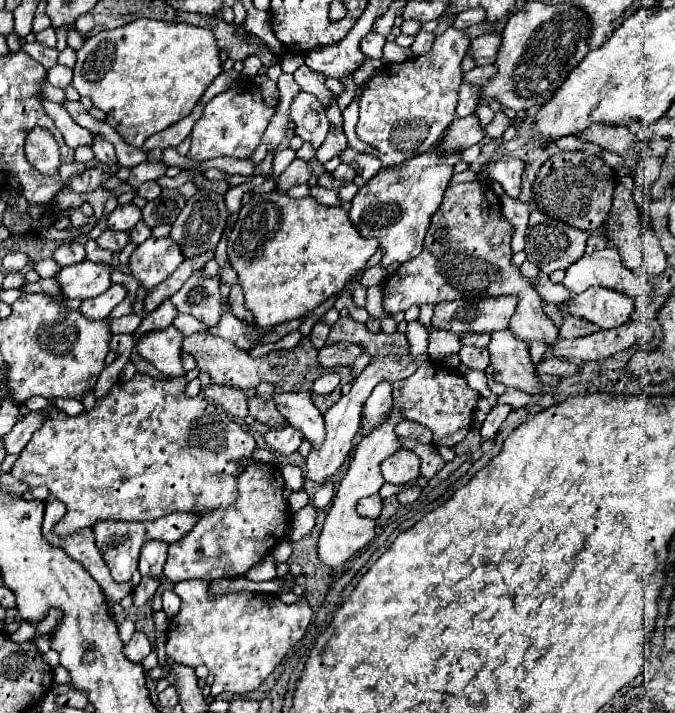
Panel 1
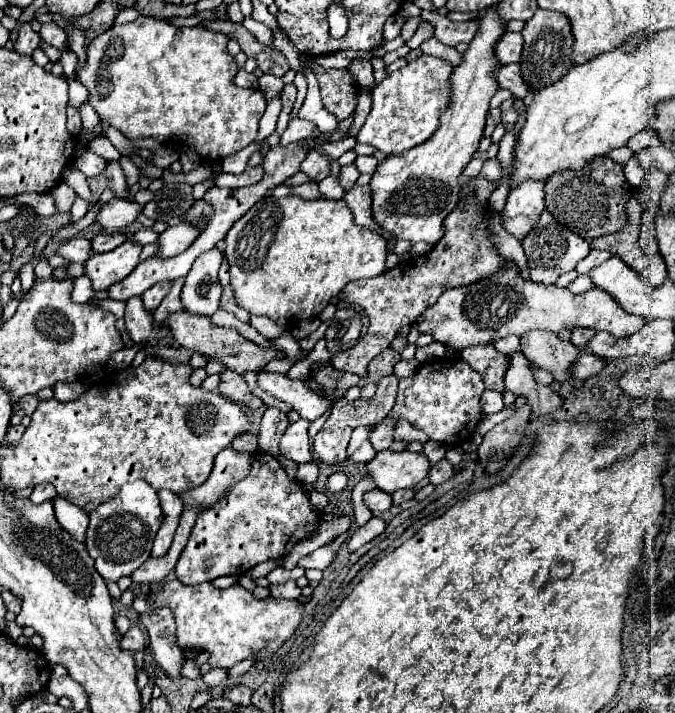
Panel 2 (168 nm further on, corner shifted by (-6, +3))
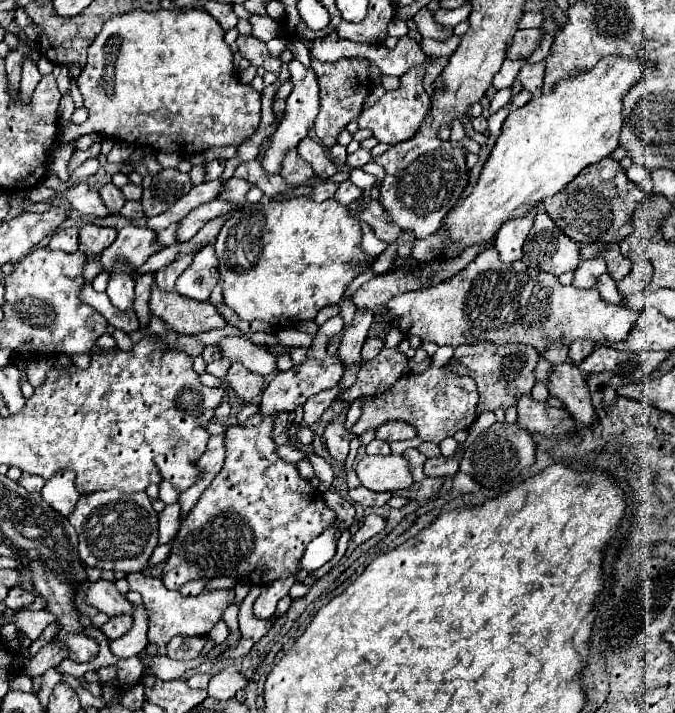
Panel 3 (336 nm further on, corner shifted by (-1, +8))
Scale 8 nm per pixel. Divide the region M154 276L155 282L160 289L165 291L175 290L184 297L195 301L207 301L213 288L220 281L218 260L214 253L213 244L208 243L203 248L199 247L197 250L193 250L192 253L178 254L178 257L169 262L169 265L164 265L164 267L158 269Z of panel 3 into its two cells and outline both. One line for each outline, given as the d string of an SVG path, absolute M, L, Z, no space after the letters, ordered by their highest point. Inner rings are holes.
M208 243L196 252L189 268L177 278L174 290L189 299L205 302L211 296L218 281L220 275L217 256L213 244Z
M202 247L197 250L193 250L192 253L178 254L178 257L174 258L169 265L164 265L161 269L158 269L155 276L155 282L160 289L165 291L171 291L175 288L177 278L181 276L185 269L189 268L193 259L195 258L196 252L199 252Z

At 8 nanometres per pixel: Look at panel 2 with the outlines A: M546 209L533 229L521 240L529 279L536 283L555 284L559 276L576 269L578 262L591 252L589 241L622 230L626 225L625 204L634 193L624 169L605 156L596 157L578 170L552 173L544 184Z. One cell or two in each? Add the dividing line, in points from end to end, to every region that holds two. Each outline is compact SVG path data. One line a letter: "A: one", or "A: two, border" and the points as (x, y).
A: two, border (547, 208), (557, 221), (588, 241)

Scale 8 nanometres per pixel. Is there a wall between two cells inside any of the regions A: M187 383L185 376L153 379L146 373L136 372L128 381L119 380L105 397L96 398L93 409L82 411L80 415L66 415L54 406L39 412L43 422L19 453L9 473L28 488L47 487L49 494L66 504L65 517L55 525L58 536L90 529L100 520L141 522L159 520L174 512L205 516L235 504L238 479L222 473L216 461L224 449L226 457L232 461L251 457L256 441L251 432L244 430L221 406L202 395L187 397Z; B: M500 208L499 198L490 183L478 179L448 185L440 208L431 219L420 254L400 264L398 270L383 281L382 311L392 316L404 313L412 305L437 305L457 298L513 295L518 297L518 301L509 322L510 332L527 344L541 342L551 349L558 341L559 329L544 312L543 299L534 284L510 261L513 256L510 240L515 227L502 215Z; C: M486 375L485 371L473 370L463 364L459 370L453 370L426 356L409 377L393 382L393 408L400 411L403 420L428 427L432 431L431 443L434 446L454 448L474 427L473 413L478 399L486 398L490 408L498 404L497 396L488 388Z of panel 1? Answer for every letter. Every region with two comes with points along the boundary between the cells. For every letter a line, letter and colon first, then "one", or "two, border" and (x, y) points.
A: one
B: one
C: two, border (459, 370), (465, 380), (481, 396)

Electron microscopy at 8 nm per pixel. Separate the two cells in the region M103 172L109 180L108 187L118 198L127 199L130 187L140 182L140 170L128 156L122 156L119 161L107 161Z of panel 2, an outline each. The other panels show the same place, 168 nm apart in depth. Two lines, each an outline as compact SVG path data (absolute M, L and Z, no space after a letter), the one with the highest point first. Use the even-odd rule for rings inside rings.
M122 156L118 161L123 172L125 173L124 176L126 178L126 185L127 188L130 189L131 186L135 185L136 183L140 182L140 170L135 165L135 163L131 160L130 157Z
M107 161L106 169L104 169L103 172L109 180L108 187L112 189L114 196L127 199L129 188L127 188L126 185L125 173L118 161Z

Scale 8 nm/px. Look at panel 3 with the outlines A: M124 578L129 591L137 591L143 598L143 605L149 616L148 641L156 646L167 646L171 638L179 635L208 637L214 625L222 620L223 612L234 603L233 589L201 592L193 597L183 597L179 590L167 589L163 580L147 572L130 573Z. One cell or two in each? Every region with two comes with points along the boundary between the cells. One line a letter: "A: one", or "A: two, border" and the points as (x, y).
A: one

